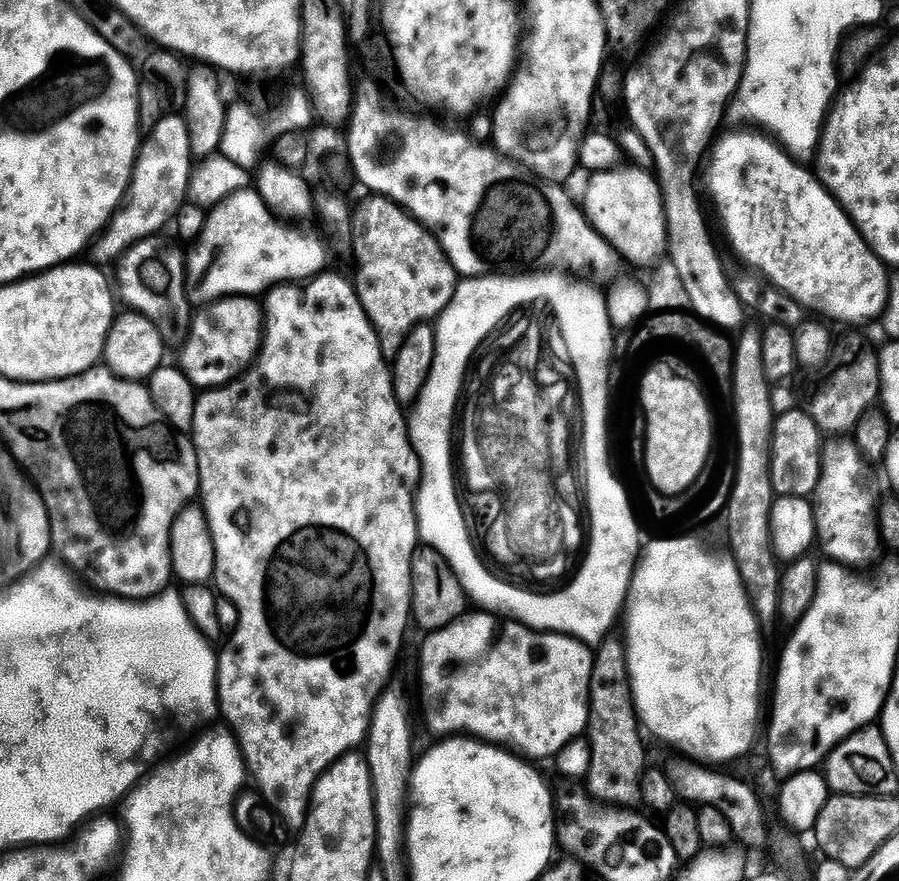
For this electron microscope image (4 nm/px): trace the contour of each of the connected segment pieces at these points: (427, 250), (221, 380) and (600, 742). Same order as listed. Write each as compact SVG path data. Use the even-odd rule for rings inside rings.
M385 196L367 197L352 217L352 235L360 269L354 275L356 293L376 327L385 358L394 358L406 338L425 322L432 322L454 298L458 273L439 240L410 212Z
M225 296L222 300L216 300L212 304L205 304L191 317L191 328L188 331L187 340L179 349L179 367L188 376L198 390L211 390L223 388L225 384L231 384L237 376L244 375L256 362L260 354L260 345L264 343L264 309L250 296Z
M631 681L610 682L601 692L600 689L595 691L588 703L586 739L592 747L588 772L628 772L628 768L640 768L640 751L646 748L646 741L640 737L641 728L640 717L636 714L636 701L632 699Z

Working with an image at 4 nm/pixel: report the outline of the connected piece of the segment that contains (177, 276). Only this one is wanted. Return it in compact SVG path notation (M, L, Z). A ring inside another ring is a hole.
M148 237L147 239L140 241L134 247L129 248L124 253L118 264L118 292L121 299L125 300L129 309L135 312L139 312L140 315L146 316L151 320L158 322L162 319L164 310L168 310L170 303L176 302L181 296L183 296L183 290L187 281L187 265L184 259L184 252L174 246L170 246L166 242L160 241L159 237Z

